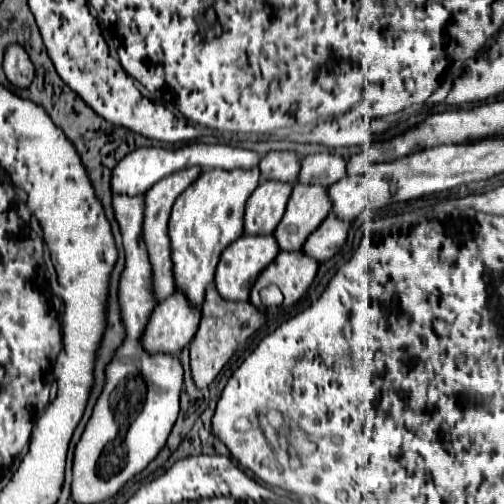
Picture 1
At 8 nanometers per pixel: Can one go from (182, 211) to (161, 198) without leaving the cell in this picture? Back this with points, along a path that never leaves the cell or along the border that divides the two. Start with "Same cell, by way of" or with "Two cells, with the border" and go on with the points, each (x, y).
Two cells, with the border (176, 290), (172, 274), (173, 262), (171, 261), (168, 234), (169, 217), (177, 197), (193, 181), (196, 181), (203, 171)

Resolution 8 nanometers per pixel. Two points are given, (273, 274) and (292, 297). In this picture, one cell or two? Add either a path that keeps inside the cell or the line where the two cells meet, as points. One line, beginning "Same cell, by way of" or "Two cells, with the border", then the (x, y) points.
Same cell, by way of (288, 281)

